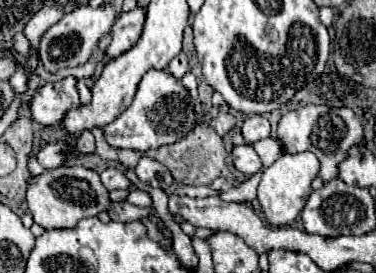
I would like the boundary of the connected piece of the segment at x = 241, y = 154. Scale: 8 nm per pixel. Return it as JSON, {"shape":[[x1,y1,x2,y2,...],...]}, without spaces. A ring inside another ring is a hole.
{"shape":[[244,144,244,146,234,146,232,150,232,164,244,172,246,176,256,174,262,168,260,156,256,154,256,150,252,148,252,144]]}

